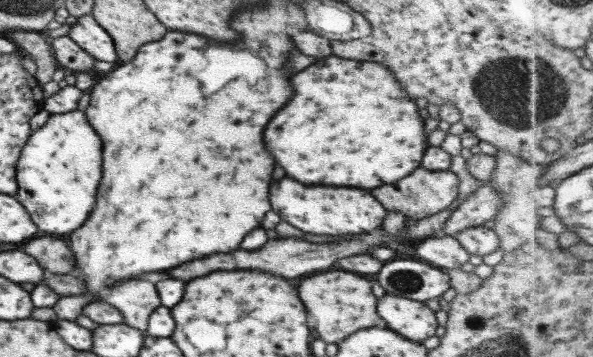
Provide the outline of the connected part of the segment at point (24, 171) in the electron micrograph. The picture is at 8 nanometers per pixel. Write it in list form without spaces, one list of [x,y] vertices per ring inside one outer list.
[[[73,110],[71,112],[50,114],[45,124],[35,130],[27,144],[21,150],[21,156],[17,160],[17,202],[29,212],[33,224],[47,234],[69,234],[75,228],[79,228],[85,218],[89,216],[93,204],[95,204],[95,190],[101,178],[101,140],[93,132],[93,128],[87,124],[83,112]]]

